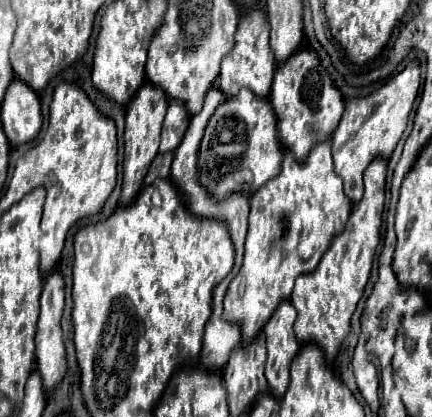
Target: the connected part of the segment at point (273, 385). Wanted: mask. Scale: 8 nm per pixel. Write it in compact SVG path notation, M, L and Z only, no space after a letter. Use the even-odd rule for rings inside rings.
M289 300L281 302L279 310L271 316L265 326L267 336L267 364L265 376L269 380L269 392L275 398L281 398L289 386L289 366L291 360L297 356L301 344L293 338L293 322L295 322L295 308Z

